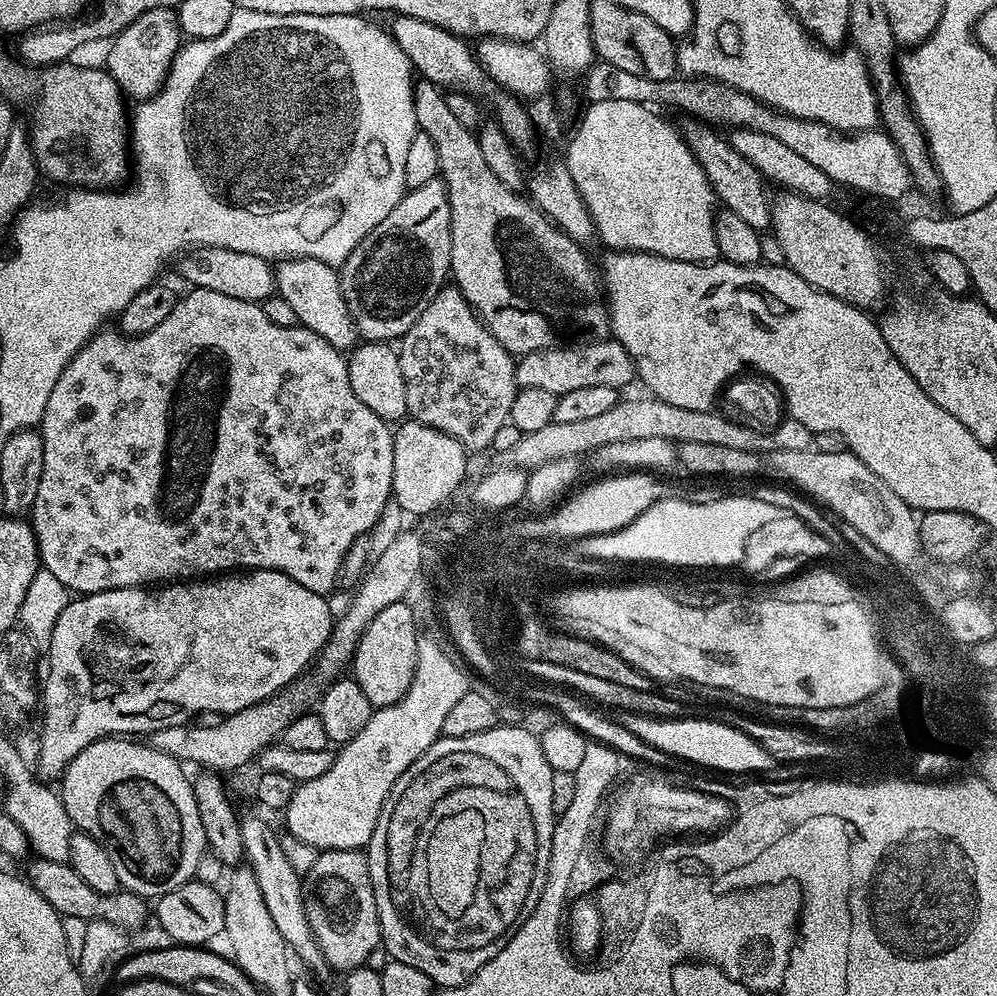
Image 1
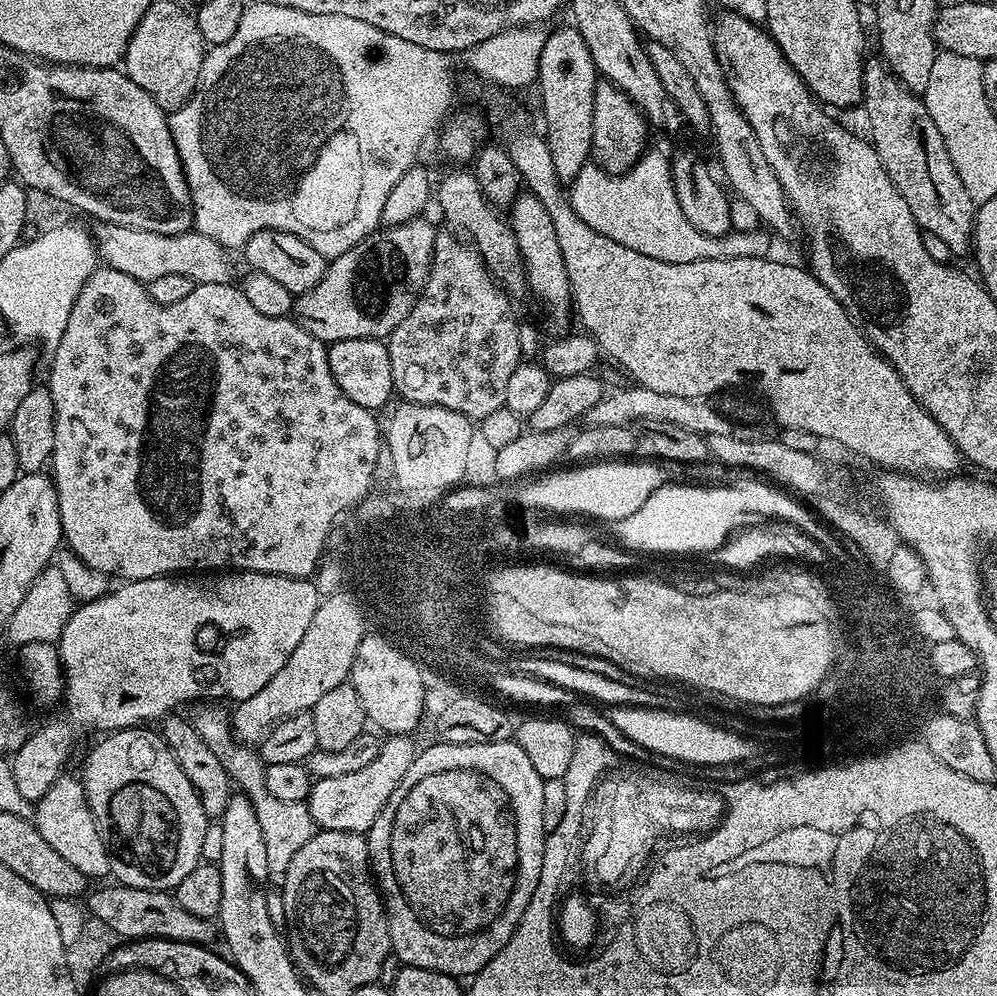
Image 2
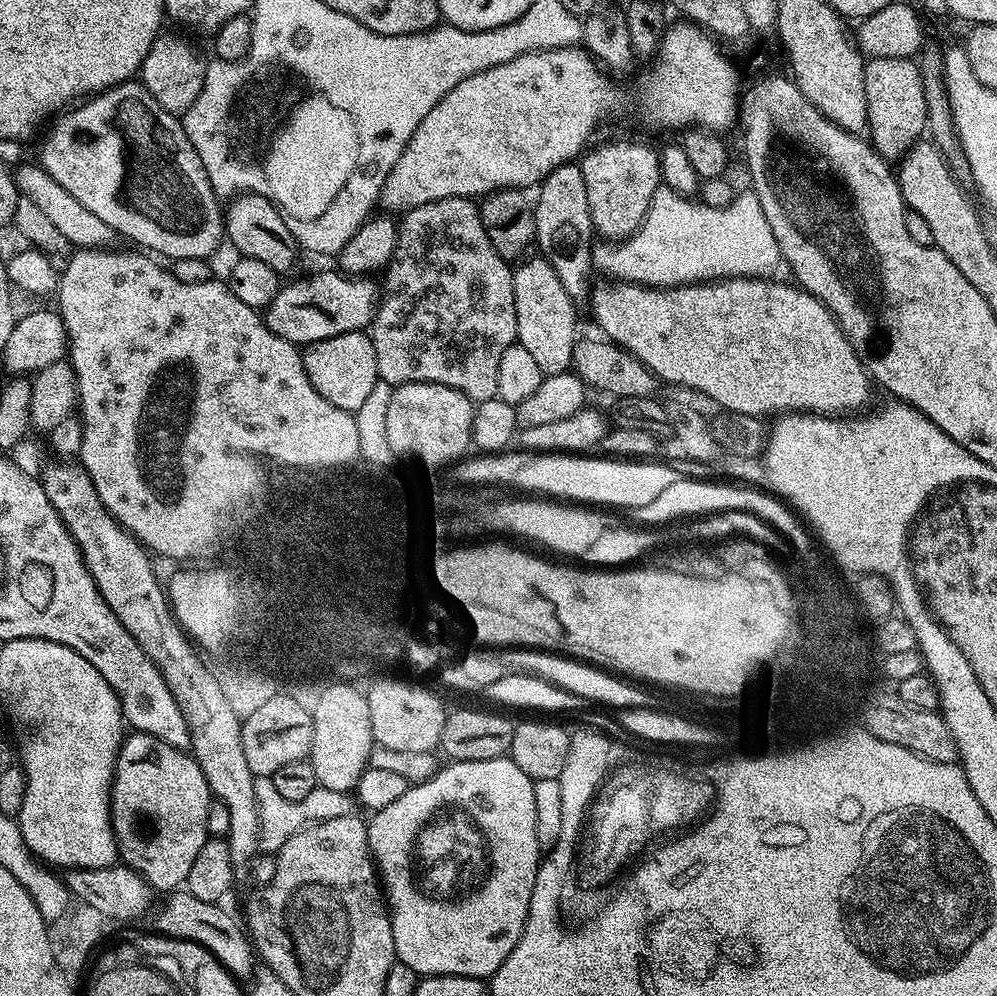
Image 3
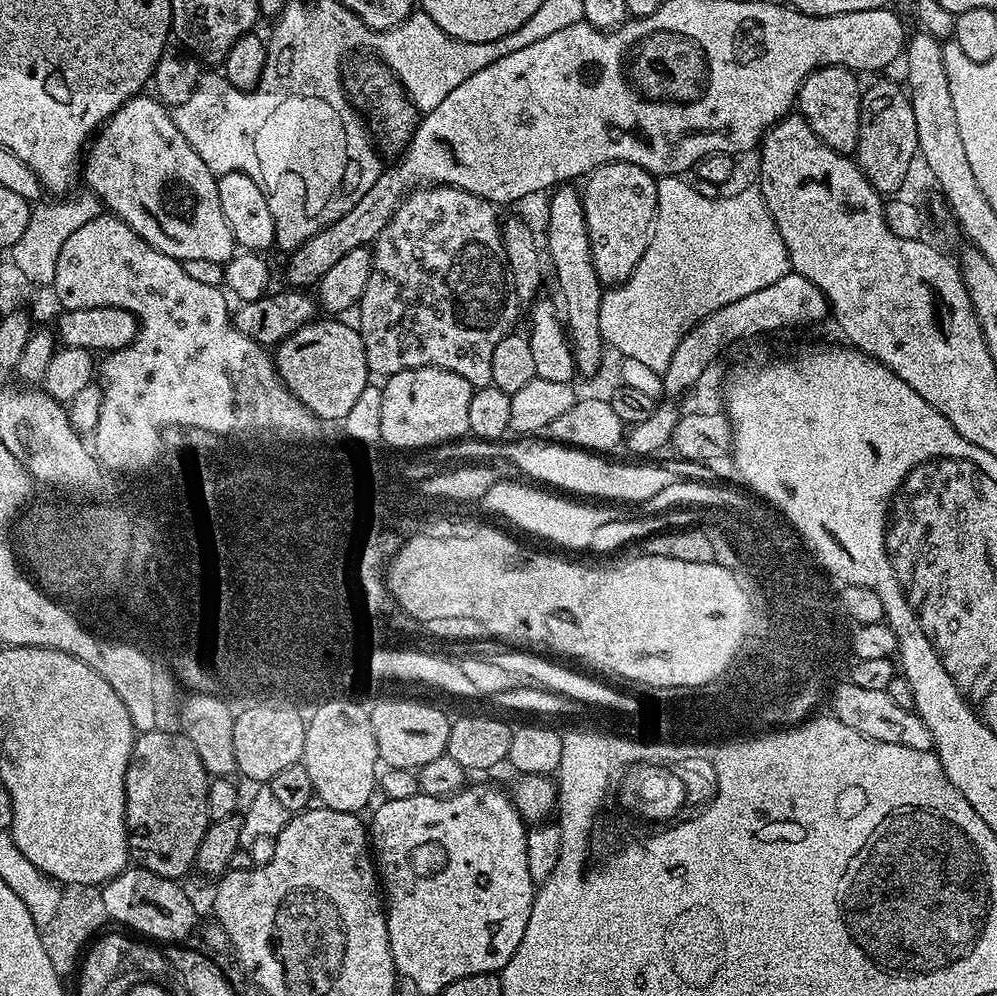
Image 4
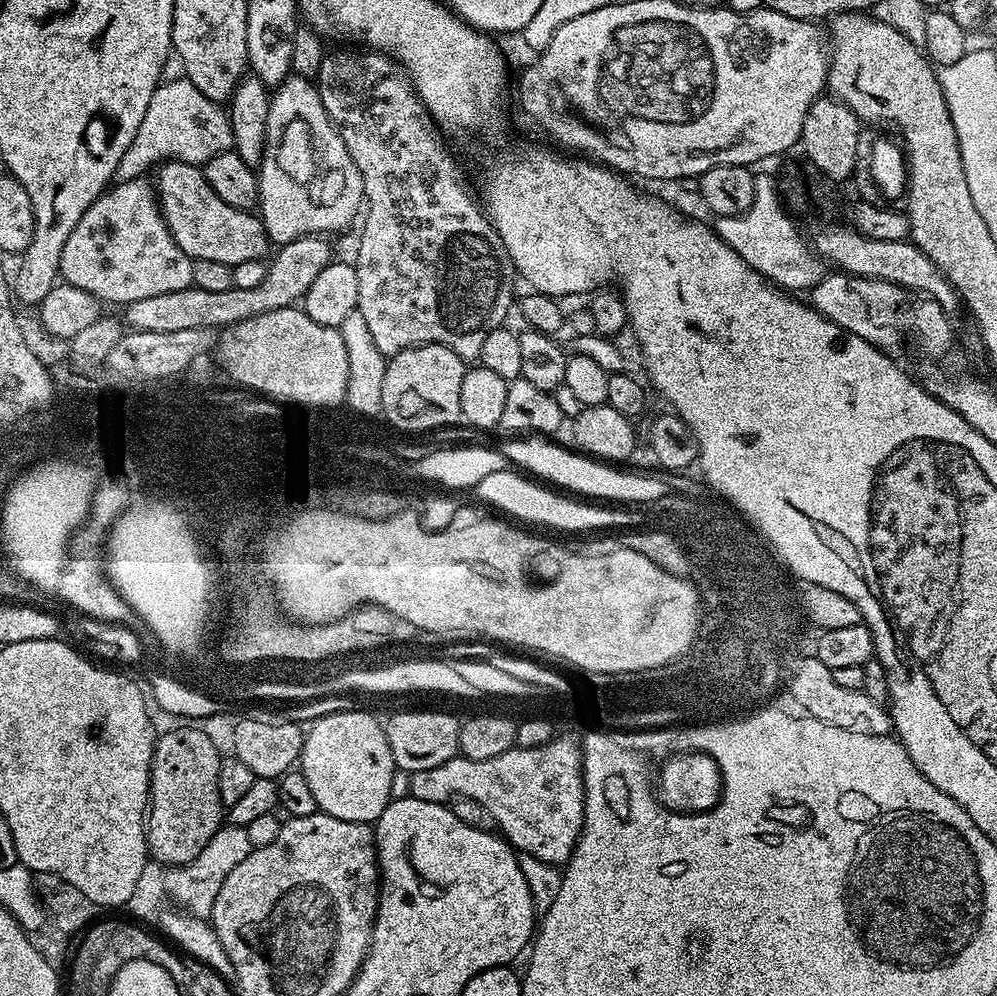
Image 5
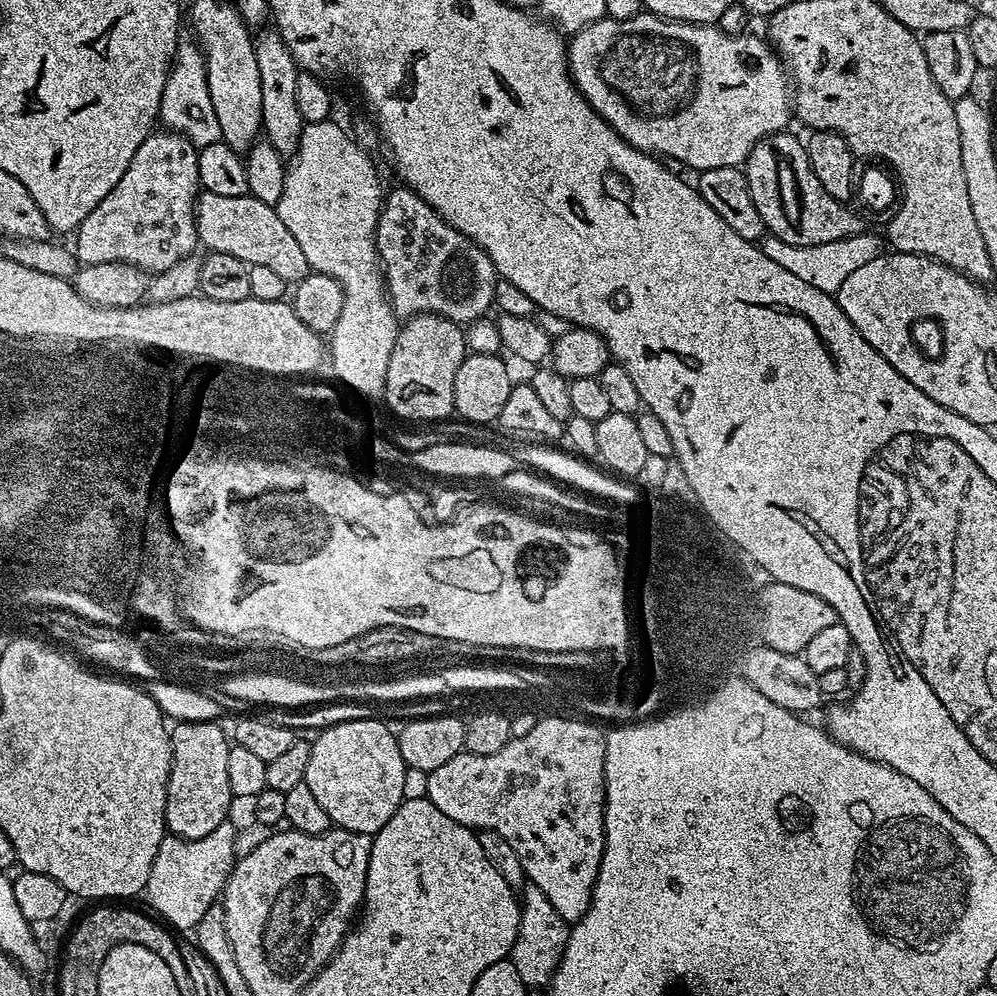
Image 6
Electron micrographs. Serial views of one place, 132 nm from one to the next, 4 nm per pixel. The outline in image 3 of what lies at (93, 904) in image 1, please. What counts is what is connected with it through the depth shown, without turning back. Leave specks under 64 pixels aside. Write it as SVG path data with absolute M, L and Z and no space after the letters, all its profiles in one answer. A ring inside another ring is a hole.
M172 890L167 893L164 905L156 912L155 931L173 940L189 940L214 954L223 968L230 969L237 978L251 977L257 962L252 954L254 944L249 933L240 929L240 924L220 904L201 902L187 890ZM248 935L248 936L247 936ZM249 940L249 941L248 941Z

